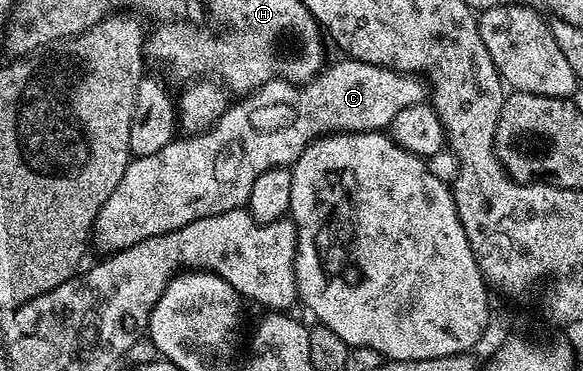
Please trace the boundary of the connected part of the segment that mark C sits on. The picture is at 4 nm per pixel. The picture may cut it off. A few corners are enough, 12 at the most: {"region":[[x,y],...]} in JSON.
{"region":[[329,63],[129,160],[92,224],[120,252],[244,208],[313,140],[388,130],[419,75]]}

